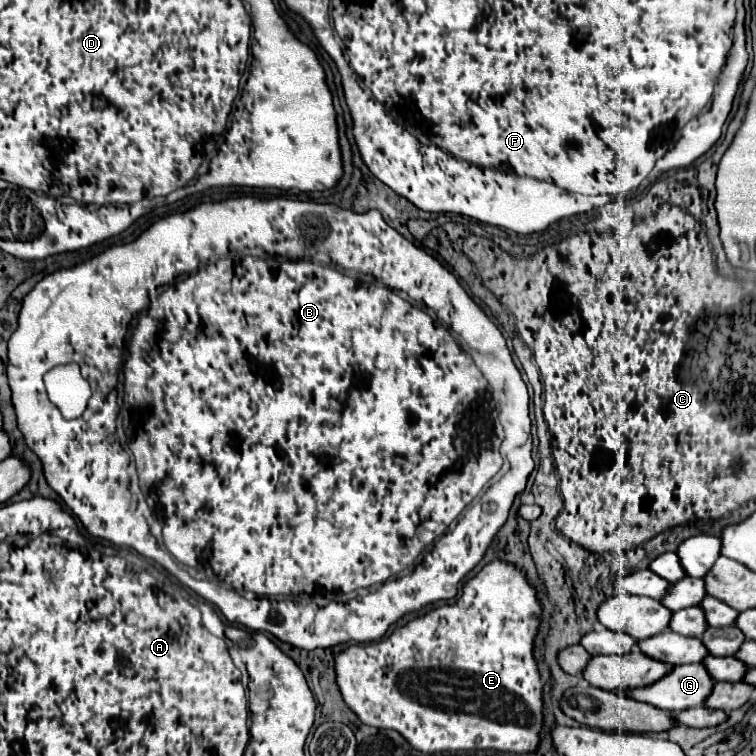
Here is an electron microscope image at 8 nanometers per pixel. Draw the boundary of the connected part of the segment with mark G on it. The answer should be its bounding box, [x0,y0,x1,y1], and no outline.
[626,663,714,713]

